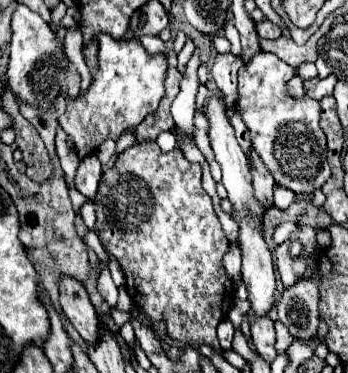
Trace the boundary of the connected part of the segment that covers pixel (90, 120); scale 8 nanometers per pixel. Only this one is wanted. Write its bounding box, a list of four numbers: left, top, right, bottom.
[60,33,168,159]

